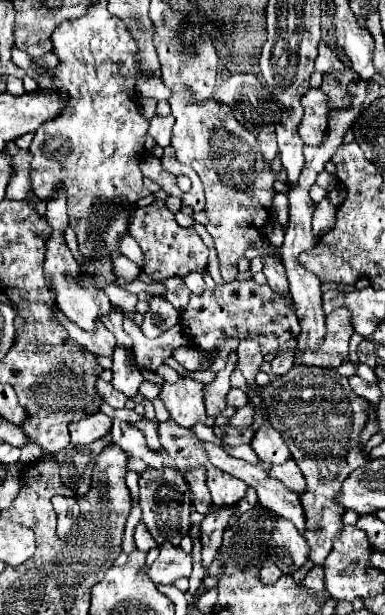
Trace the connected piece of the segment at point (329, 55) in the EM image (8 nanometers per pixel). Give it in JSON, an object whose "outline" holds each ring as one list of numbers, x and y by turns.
{"outline":[[321,41,319,43,319,57,315,61,315,69,321,73,321,75,327,75,327,73,342,72,345,69,345,65,333,55,333,51]]}

